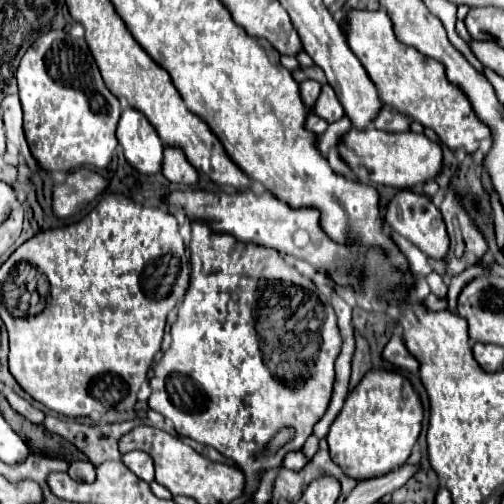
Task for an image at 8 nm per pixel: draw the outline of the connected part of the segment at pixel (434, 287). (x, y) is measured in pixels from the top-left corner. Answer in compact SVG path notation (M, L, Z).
M431 271L431 273L425 275L425 279L427 279L431 291L433 291L437 297L445 297L445 295L447 295L447 285L445 285L445 281L443 281L443 277L441 277L439 273Z

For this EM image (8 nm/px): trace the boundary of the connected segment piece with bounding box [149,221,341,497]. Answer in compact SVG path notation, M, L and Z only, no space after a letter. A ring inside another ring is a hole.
M193 221L191 281L179 305L177 321L171 325L171 337L171 347L155 367L149 407L171 419L179 435L215 447L221 455L233 459L245 473L245 495L251 497L263 473L279 467L289 451L299 451L329 407L335 383L333 363L341 345L335 311L327 295L317 291L311 279L287 267L277 251L241 243L233 235L217 235L205 223ZM279 427L293 427L295 439L273 457L257 455Z

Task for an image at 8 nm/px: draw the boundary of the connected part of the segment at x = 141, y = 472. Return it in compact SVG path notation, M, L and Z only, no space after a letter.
M129 451L123 455L123 463L143 481L151 483L155 473L153 473L153 459L149 459L147 453L143 451Z

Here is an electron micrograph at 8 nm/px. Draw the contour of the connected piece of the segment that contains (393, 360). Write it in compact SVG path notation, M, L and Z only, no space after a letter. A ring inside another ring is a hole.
M393 335L389 339L389 343L383 349L383 359L389 361L391 365L399 367L399 369L409 371L409 373L417 373L419 371L419 363L413 359L413 355L409 355L401 335Z

